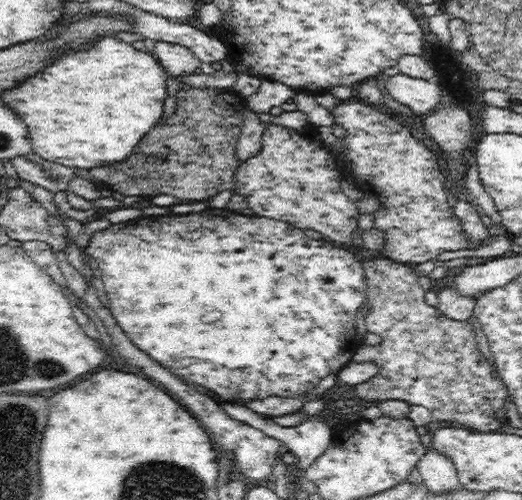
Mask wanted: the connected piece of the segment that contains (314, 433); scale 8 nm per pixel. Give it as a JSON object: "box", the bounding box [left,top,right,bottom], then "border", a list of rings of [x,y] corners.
{"box":[219,401,334,474],"border":[[[225,401],[219,402],[220,407],[230,415],[231,418],[249,424],[267,435],[271,435],[281,442],[282,446],[287,446],[288,450],[297,457],[294,466],[297,468],[296,473],[301,474],[303,471],[318,457],[321,456],[327,447],[331,444],[333,438],[334,426],[326,425],[325,421],[315,414],[301,424],[293,427],[283,427],[272,421],[268,417],[261,416],[253,412],[249,407],[241,404],[233,404]]]}

